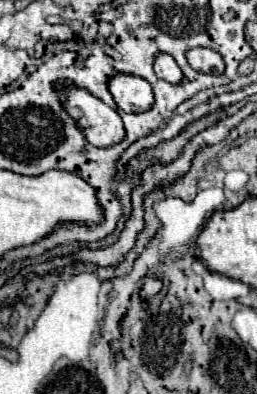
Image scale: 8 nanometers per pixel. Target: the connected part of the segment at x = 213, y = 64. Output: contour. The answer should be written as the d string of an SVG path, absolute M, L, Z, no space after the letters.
M190 48L186 52L186 60L198 72L220 74L224 70L222 56L216 50L212 50L212 48Z

